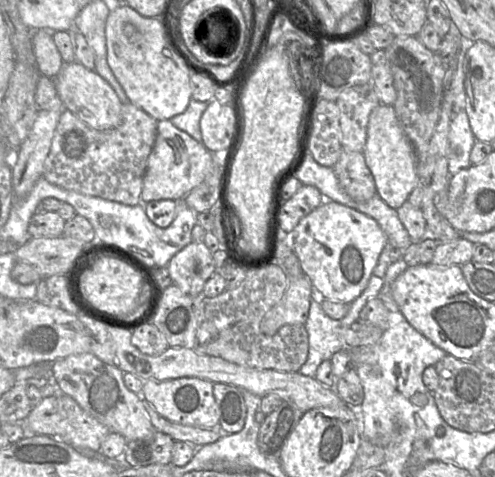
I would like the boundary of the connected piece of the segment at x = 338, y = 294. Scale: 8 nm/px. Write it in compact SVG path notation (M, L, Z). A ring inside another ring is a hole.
M325 199L317 208L304 216L292 232L286 234L291 235L292 250L314 291L321 295L322 299L345 304L351 304L366 288L386 243L384 232L373 218L356 209Z

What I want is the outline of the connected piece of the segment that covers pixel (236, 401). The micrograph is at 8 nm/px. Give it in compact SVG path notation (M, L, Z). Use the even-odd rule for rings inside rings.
M214 383L213 395L220 411L219 425L228 434L240 432L245 424L246 405L239 388L225 384Z

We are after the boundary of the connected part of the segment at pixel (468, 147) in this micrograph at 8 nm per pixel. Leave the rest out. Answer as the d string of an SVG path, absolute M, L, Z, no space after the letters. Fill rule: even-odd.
M465 110L455 114L448 135L448 172L455 175L471 166L470 153L476 142Z

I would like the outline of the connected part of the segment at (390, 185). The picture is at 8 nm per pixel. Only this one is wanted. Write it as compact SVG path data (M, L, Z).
M379 104L368 120L364 159L376 187L376 193L391 208L398 209L407 201L416 185L418 157L401 127L392 105Z

